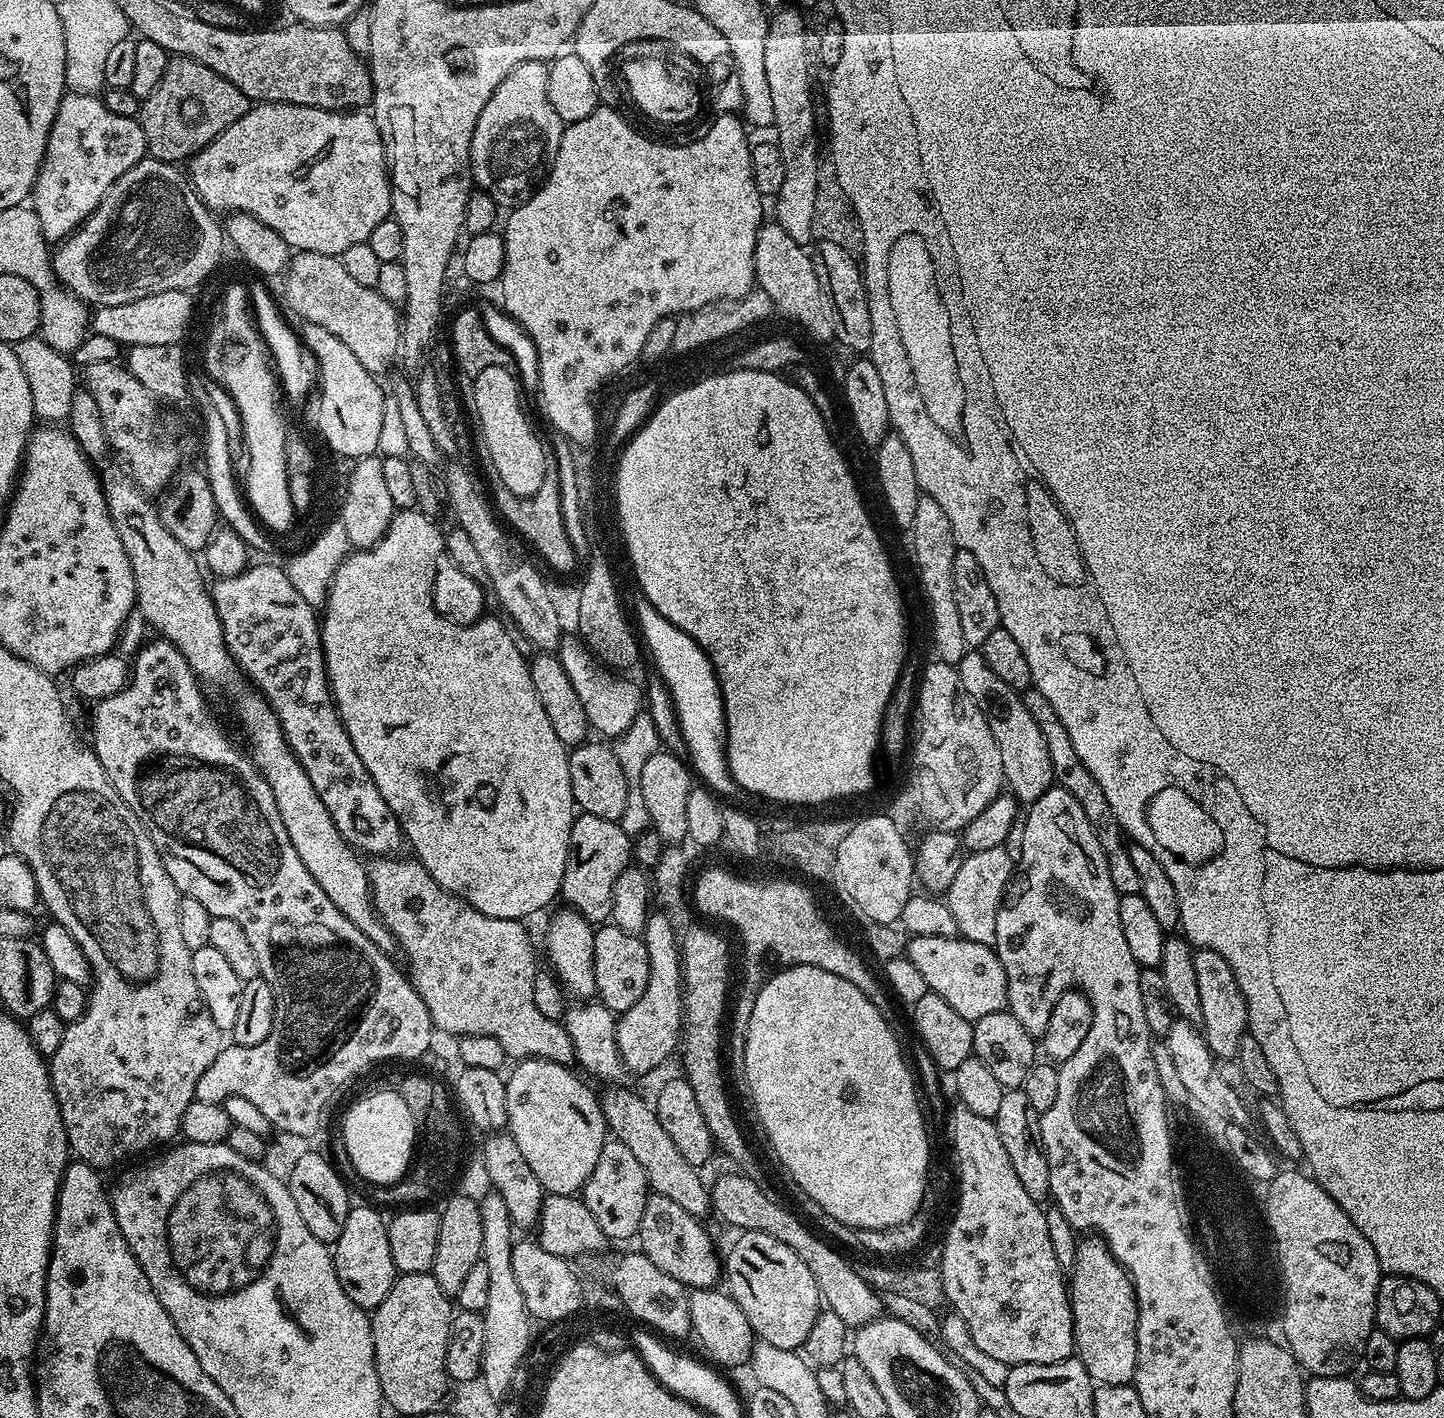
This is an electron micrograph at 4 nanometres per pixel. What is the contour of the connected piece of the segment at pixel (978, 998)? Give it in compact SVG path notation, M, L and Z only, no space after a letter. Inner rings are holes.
M959 935L950 938L913 936L907 941L906 959L926 978L929 992L938 994L962 1014L962 1018L975 1021L986 1014L1002 1012L1008 1006L1006 970L996 956L995 947L970 942Z

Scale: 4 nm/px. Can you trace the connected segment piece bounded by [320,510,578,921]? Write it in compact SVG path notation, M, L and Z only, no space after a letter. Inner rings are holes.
M400 510L393 515L386 534L376 545L372 548L353 551L340 563L328 591L328 602L322 609L320 626L320 641L324 647L324 665L328 671L328 684L332 688L332 700L336 703L336 709L342 718L342 726L346 730L346 734L350 734L350 742L354 742L354 750L358 750L358 758L362 758L362 766L366 766L370 778L374 778L374 786L378 786L378 794L382 794L386 806L390 806L394 818L400 823L400 830L407 847L409 844L416 851L413 852L415 859L419 860L420 865L430 874L430 878L434 878L434 882L438 882L440 888L446 889L450 894L454 894L470 906L474 906L474 910L482 910L482 914L490 914L490 918L523 921L524 916L532 916L535 912L542 911L552 899L557 899L560 896L562 874L566 870L566 858L570 846L570 830L578 815L576 802L572 799L572 787L570 786L569 749L558 738L558 734L554 734L554 726L550 726L550 718L546 718L546 710L542 710L542 702L538 702L538 694L534 694L534 682L530 682L530 670L528 669L529 661L526 656L524 660L519 646L512 641L513 633L511 631L508 633L504 629L503 622L505 623L505 621L503 619L500 619L500 621L481 618L476 623L476 628L468 626L468 632L463 632L462 626L451 624L449 620L436 620L436 616L432 616L432 608L428 608L428 580L432 580L432 556L436 556L436 552L440 552L443 544L445 544L445 533L440 530L436 521L424 516L419 510Z

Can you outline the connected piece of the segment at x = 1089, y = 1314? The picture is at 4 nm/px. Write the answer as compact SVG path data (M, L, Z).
M1084 1238L1076 1246L1076 1266L1070 1272L1072 1301L1072 1337L1076 1340L1075 1355L1086 1366L1086 1374L1097 1385L1132 1384L1138 1358L1138 1306L1136 1291L1128 1272L1114 1258L1108 1245L1100 1238Z

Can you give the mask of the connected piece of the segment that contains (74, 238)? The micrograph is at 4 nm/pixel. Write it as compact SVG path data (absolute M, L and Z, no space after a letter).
M145 158L137 162L133 168L126 170L126 174L122 174L122 178L118 178L110 186L110 190L102 198L102 202L98 202L98 206L91 212L76 231L71 232L64 240L55 245L54 251L51 253L52 268L55 270L57 280L68 291L75 293L77 297L92 306L108 306L124 305L134 300L140 300L144 296L150 294L158 294L158 292L166 292L168 290L194 290L194 287L200 285L214 270L219 266L222 258L222 252L226 249L226 237L223 225L214 213L202 202L202 198L196 192L196 187L192 185L191 179L183 171L179 172L176 164L167 164L165 160L153 160Z

